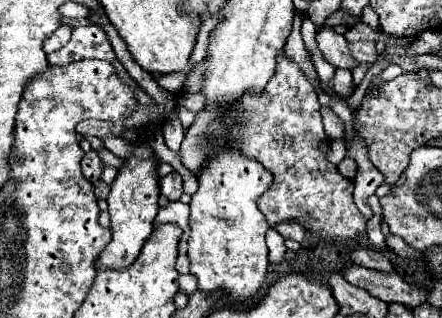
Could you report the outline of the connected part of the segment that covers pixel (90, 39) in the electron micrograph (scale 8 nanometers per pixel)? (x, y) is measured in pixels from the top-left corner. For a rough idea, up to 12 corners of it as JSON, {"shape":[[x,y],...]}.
{"shape":[[97,24],[73,28],[71,40],[47,56],[48,66],[117,56]]}

